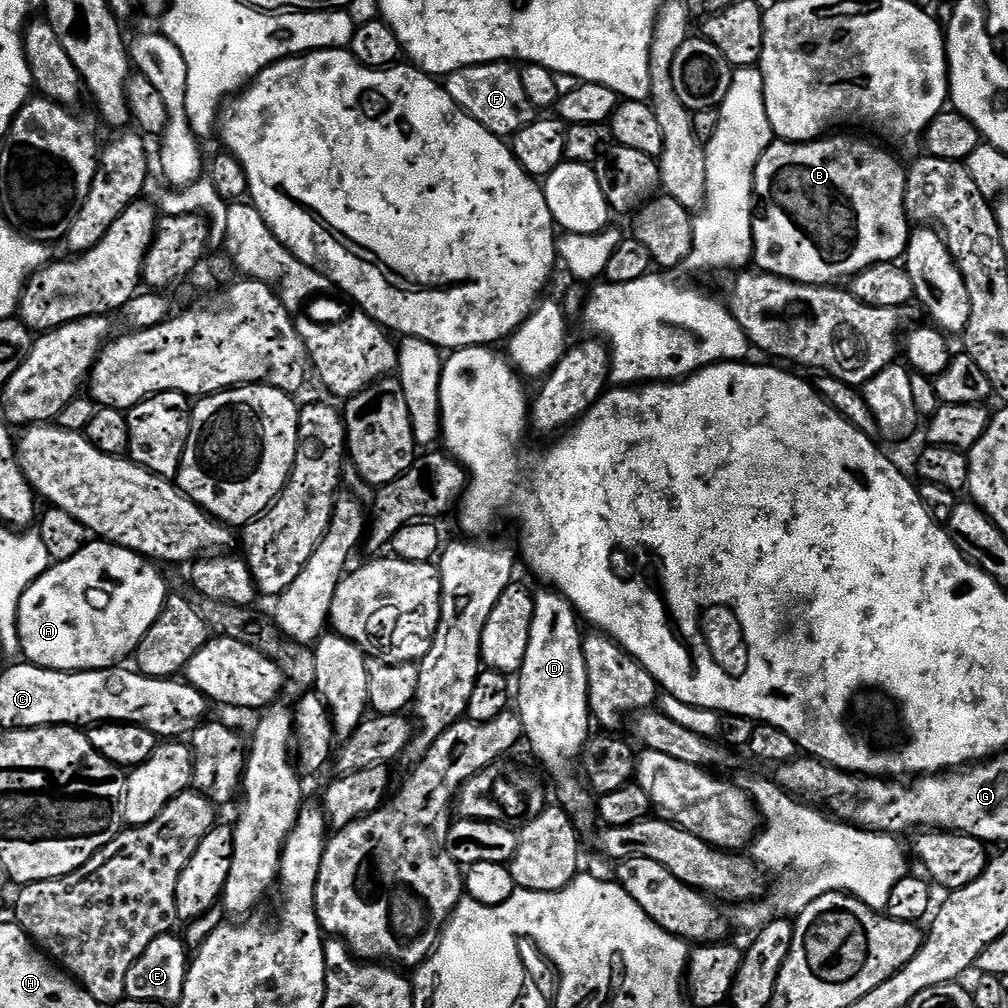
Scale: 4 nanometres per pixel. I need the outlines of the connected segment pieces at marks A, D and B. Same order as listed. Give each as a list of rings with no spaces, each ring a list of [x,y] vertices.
[[[101,538],[86,543],[73,557],[53,563],[46,574],[35,580],[26,590],[26,594],[22,594],[22,602],[18,606],[18,634],[23,659],[29,664],[59,672],[93,672],[109,665],[119,665],[121,660],[116,653],[116,647],[120,640],[116,636],[123,634],[124,624],[130,623],[136,612],[145,608],[146,619],[136,620],[132,624],[131,643],[140,644],[142,638],[146,638],[152,621],[160,616],[164,601],[170,595],[163,574],[156,568],[160,569],[147,557]]]
[[[555,590],[544,591],[548,592],[537,591],[534,596],[530,642],[518,673],[520,693],[515,693],[514,708],[524,727],[526,744],[560,783],[559,807],[571,816],[581,833],[587,834],[598,824],[598,812],[594,807],[593,793],[578,775],[578,761],[583,757],[584,747],[593,731],[591,728],[594,728],[594,717],[588,706],[582,624],[576,609],[565,596]]]
[[[829,134],[818,140],[808,140],[804,144],[789,144],[786,140],[777,139],[764,151],[756,167],[756,177],[752,194],[754,207],[752,209],[752,258],[755,267],[762,272],[769,272],[799,284],[818,284],[821,286],[836,286],[849,278],[858,275],[875,264],[890,264],[899,261],[908,248],[910,221],[904,209],[904,195],[908,173],[905,165],[900,165],[890,153],[868,140],[855,140],[852,136],[836,136]]]

